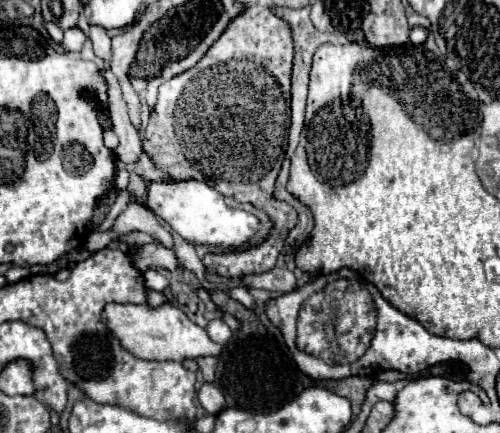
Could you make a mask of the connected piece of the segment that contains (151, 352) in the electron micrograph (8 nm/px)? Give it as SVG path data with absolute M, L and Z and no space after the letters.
M164 302L156 308L148 304L106 304L102 316L104 324L108 324L108 330L120 340L122 348L142 360L182 362L186 358L218 356L222 352L222 346L212 342L206 330L188 320L184 310L172 302Z

